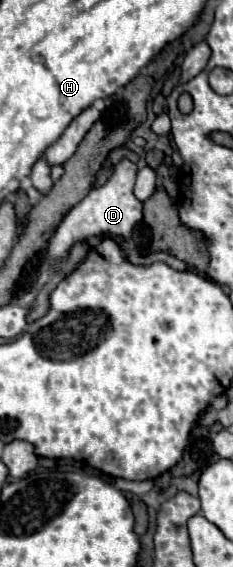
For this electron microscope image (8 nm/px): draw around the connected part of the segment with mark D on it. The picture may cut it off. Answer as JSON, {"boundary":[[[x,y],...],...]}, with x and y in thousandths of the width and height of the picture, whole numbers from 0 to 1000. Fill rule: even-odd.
{"boundary":[[[554,284],[554,295],[494,295],[468,319],[391,337],[373,347],[356,347],[288,379],[279,390],[236,404],[227,418],[210,422],[210,453],[227,460],[288,457],[305,436],[339,425],[365,425],[382,418],[528,418],[554,422],[571,400],[605,390],[605,369],[614,358],[571,344],[588,291]]]}

